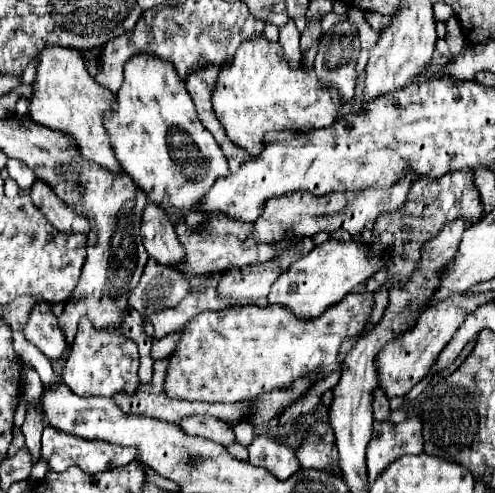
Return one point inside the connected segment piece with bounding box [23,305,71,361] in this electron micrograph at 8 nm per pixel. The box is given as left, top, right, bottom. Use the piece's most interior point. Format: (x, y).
(44, 332)

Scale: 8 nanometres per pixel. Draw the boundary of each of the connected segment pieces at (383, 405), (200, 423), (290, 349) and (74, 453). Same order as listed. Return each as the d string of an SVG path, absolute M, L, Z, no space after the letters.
M381 387L373 389L373 417L377 421L389 419L389 399Z
M195 415L195 417L187 417L181 421L181 427L185 433L189 435L199 435L199 437L207 437L213 439L221 445L231 445L237 443L237 437L233 433L233 427L217 417L209 417L209 415Z
M357 291L331 305L315 319L303 319L285 305L243 305L219 313L199 313L185 325L181 341L173 351L165 391L169 397L207 403L233 403L259 397L291 385L317 371L315 381L341 371L339 347L345 339L363 333L373 311L373 293Z
M45 427L45 431L43 431L41 453L39 453L39 461L45 461L49 471L65 471L71 465L79 465L85 473L99 473L99 471L107 471L107 469L113 469L119 465L127 465L135 457L137 457L137 449L111 445L105 441L83 441L81 437L71 437L67 433L59 433L59 429L51 429L51 427Z

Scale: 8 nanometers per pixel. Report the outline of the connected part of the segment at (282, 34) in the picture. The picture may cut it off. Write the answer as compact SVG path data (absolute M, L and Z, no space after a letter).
M289 21L287 25L283 25L279 29L279 45L285 51L285 57L287 57L289 65L293 69L299 69L303 55L301 55L301 49L299 49L299 31L297 31L293 21Z

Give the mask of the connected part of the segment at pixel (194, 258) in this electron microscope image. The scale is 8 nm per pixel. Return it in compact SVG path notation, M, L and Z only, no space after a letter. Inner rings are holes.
M211 217L199 233L191 233L191 229L175 229L179 235L179 241L185 247L185 263L179 267L183 273L207 273L207 271L227 271L233 267L247 267L247 265L261 265L275 257L279 251L275 243L257 243L253 247L245 247L247 237L253 233L251 223L243 221L231 221L229 217Z

